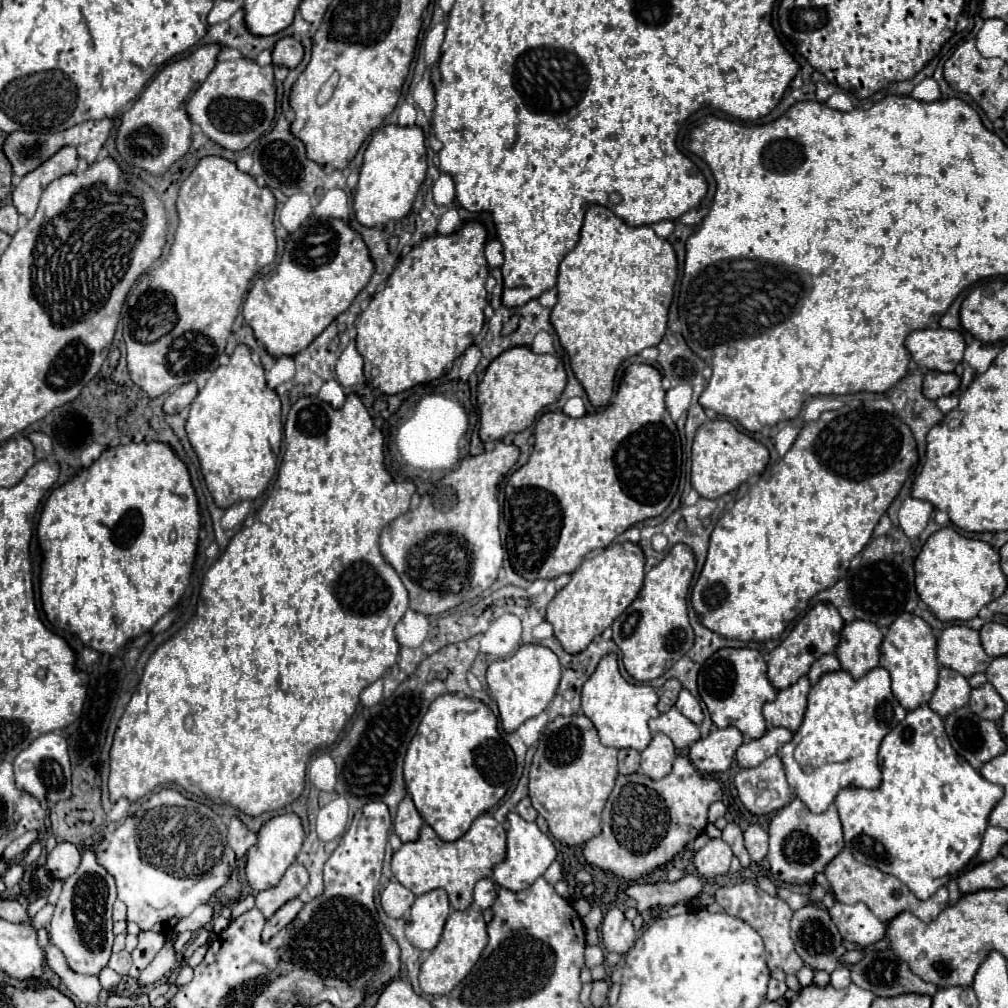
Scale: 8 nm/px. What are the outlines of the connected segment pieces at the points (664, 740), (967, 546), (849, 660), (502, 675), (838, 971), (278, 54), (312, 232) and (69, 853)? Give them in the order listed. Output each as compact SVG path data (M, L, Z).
M657 732L649 746L641 752L641 772L651 780L659 780L671 772L675 756L673 742L663 732Z
M941 528L929 536L923 544L917 560L915 560L915 588L919 598L931 608L931 612L947 622L947 620L971 620L979 614L983 606L997 600L1007 590L1007 576L1001 570L1001 556L987 542L977 538L967 538L959 534L955 528Z
M867 620L847 622L841 630L841 638L835 650L835 656L841 662L841 668L847 670L853 678L861 678L865 672L879 664L879 644L883 632Z
M525 644L513 656L495 660L487 668L487 686L499 706L499 716L505 732L513 732L527 718L541 714L553 700L561 678L561 664L557 656L541 644Z
M835 968L833 972L831 972L831 986L833 988L847 988L849 986L849 970L847 968Z
M293 36L281 38L273 48L273 64L295 68L303 60L303 44Z
M309 216L309 220L305 220L305 224L297 232L289 234L279 266L258 278L251 286L243 305L245 322L253 328L255 338L263 342L265 350L271 356L295 356L297 352L305 350L315 336L319 336L341 312L351 306L353 298L367 286L371 276L373 260L359 232L355 232L341 218Z
M59 842L53 852L47 856L47 870L53 878L59 878L59 880L65 880L69 878L77 866L81 862L81 852L75 844L69 844L69 842Z

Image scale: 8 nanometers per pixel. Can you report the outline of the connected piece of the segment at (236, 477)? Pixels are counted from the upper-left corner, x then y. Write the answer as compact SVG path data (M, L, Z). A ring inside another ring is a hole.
M239 344L231 354L227 366L219 366L213 376L207 380L205 388L199 390L197 398L191 404L191 412L185 424L189 442L199 456L201 472L205 476L207 488L213 494L217 506L227 508L241 500L253 500L263 494L269 486L281 446L281 400L273 388L265 382L265 370L261 364L255 364L251 358L251 348Z

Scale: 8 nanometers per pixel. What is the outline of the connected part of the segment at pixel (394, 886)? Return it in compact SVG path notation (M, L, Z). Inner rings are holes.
M389 882L385 886L385 890L381 892L381 906L385 910L387 916L391 918L401 918L405 916L405 912L411 908L415 900L415 894L409 892L407 888L403 888L399 882Z

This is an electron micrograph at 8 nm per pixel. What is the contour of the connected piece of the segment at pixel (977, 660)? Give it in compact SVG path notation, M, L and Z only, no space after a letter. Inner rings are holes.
M961 624L945 628L937 638L937 660L965 678L975 672L985 672L991 658L985 654L979 632Z

